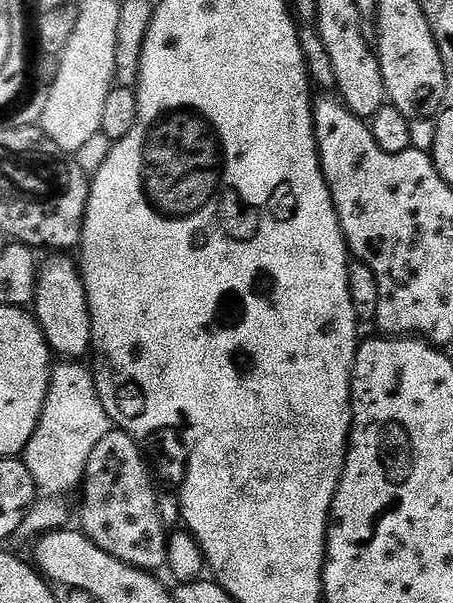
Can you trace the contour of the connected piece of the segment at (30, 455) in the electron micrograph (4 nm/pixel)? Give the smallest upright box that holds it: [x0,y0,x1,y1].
[18,362,113,538]

